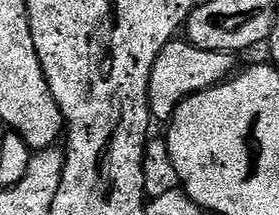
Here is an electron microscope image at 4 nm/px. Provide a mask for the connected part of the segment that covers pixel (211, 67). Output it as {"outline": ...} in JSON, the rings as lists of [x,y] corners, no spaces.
{"outline":[[[174,38],[155,58],[149,83],[149,111],[154,121],[168,122],[173,119],[173,111],[181,102],[196,92],[205,92],[217,84],[223,84],[234,75],[234,53],[199,50],[188,39]]]}

